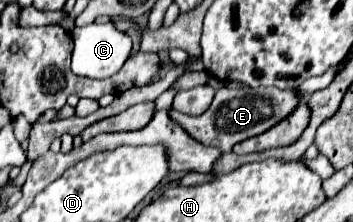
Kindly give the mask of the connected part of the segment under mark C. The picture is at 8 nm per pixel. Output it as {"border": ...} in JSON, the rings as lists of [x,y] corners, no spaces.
{"border":[[[112,21],[100,27],[76,27],[72,31],[72,39],[76,45],[72,55],[72,73],[88,79],[106,79],[120,71],[132,49],[132,39],[126,33],[120,33]]]}

